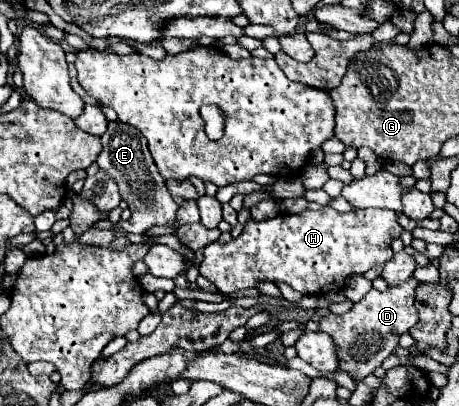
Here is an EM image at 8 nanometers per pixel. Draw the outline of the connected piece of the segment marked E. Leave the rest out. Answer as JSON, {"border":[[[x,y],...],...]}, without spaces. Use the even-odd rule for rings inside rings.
{"border":[[[117,121],[117,123],[109,123],[107,133],[101,137],[101,143],[103,143],[103,151],[99,153],[97,163],[117,181],[121,197],[129,203],[129,209],[133,213],[129,225],[119,225],[119,229],[129,233],[143,233],[153,225],[173,225],[177,203],[173,201],[171,193],[167,191],[165,179],[161,177],[157,165],[153,163],[145,137],[135,127]]]}

